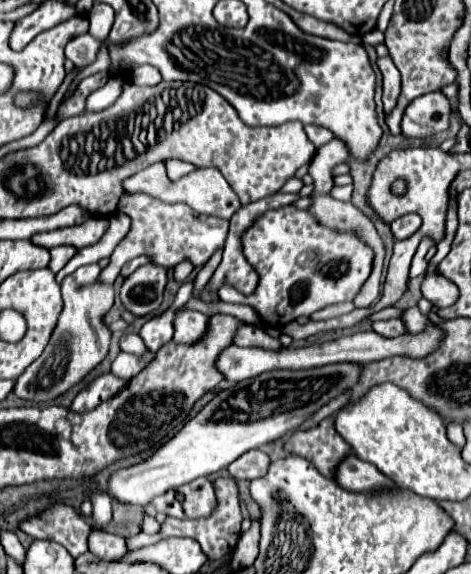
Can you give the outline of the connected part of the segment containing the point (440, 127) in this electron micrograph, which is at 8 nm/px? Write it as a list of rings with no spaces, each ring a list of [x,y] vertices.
[[[427,93],[411,101],[403,113],[401,133],[405,137],[431,137],[449,127],[451,103],[443,93]]]

